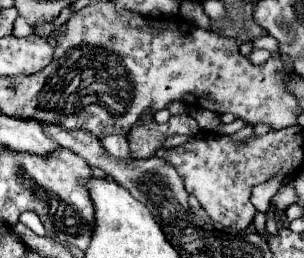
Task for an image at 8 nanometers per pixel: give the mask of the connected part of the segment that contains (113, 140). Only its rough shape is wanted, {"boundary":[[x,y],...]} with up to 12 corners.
{"boundary":[[106,136],[102,146],[120,160],[134,160],[126,136]]}

